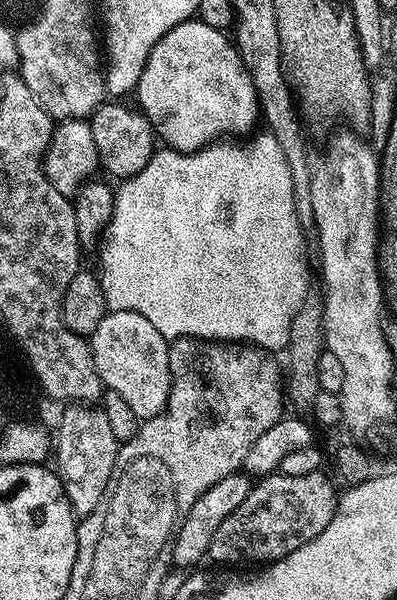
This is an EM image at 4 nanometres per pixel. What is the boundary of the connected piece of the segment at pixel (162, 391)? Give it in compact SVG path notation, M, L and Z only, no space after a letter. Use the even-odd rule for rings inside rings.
M108 310L97 329L89 336L93 365L97 365L104 388L121 393L121 398L133 409L139 420L151 419L167 409L171 392L169 369L169 340L141 313Z

